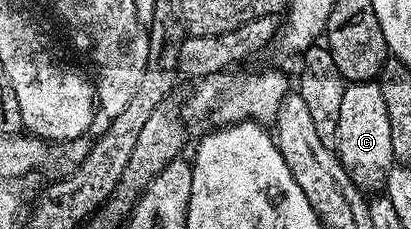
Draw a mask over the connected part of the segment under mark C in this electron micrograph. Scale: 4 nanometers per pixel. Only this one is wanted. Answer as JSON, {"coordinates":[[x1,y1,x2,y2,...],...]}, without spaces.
{"coordinates":[[352,81,344,88,342,113,334,136,334,151,344,166,353,186,365,191,385,186,388,173,394,167,390,123,384,108,384,89,376,81]]}

